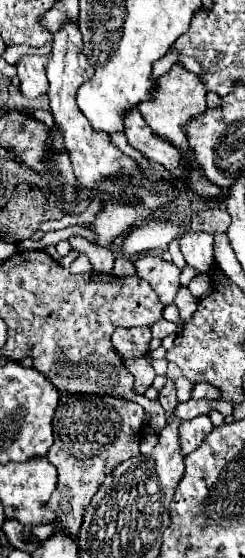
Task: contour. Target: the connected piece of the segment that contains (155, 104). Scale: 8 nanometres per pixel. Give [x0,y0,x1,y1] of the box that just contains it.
[138,67,206,175]

